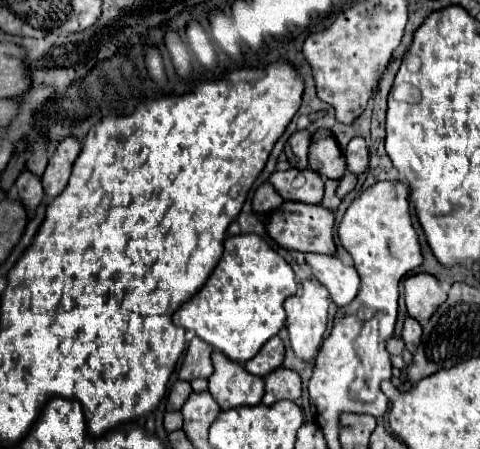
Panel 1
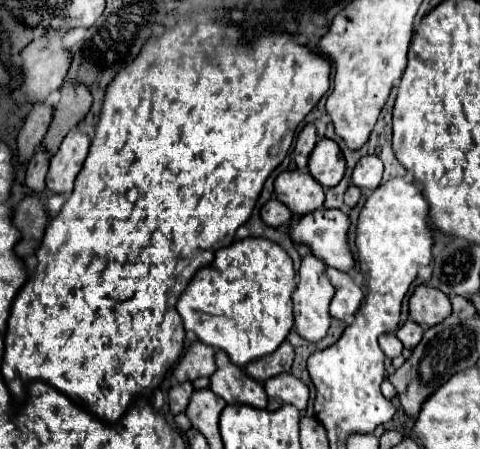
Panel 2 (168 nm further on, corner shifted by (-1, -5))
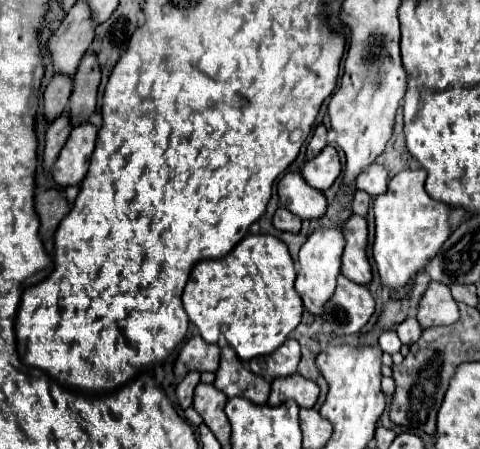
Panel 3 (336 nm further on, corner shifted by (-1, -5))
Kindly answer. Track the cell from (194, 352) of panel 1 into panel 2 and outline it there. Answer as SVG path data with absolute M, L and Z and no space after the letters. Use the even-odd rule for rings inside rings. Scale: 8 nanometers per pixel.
M194 341L186 349L184 357L180 359L172 375L182 383L182 381L194 381L198 377L210 377L214 371L216 371L214 349L210 345L204 345L202 341Z

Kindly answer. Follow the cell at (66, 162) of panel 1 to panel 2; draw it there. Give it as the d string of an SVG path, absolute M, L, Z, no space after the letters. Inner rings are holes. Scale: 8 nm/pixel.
M74 129L64 137L58 153L50 161L50 171L46 177L46 187L52 193L60 193L64 197L72 193L74 179L84 165L88 149L90 149L90 137L86 133Z

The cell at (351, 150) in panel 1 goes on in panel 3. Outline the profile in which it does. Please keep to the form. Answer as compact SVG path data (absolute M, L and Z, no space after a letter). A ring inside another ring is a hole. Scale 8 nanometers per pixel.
M376 163L366 167L356 179L356 189L362 189L372 197L386 191L386 185L388 185L388 171Z

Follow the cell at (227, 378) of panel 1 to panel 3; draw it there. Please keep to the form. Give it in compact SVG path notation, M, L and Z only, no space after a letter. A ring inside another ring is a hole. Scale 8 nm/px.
M230 345L222 347L214 387L224 391L226 397L244 397L256 405L264 405L270 395L270 383L244 369L242 361L238 359L238 355L234 355L234 349Z

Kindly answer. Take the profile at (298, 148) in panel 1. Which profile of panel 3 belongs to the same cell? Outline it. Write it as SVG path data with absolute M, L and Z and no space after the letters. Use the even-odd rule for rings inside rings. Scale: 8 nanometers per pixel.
M318 125L312 133L312 139L310 139L308 147L306 147L306 159L314 159L324 147L326 147L326 127Z

